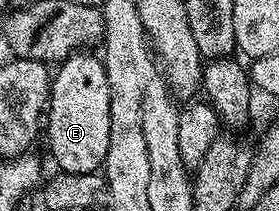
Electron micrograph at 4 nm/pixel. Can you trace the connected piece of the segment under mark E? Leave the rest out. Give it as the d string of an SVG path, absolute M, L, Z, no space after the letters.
M75 51L66 61L56 66L49 87L47 133L49 149L57 160L56 168L63 173L95 173L105 164L107 147L111 143L111 95L107 83L105 62L93 51Z

